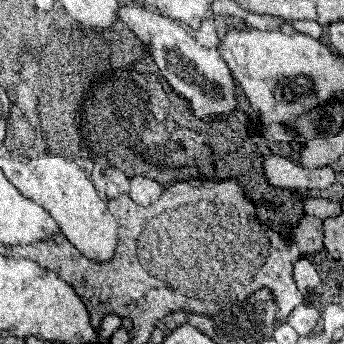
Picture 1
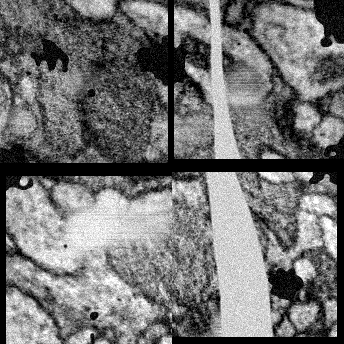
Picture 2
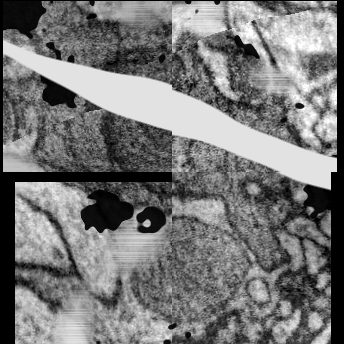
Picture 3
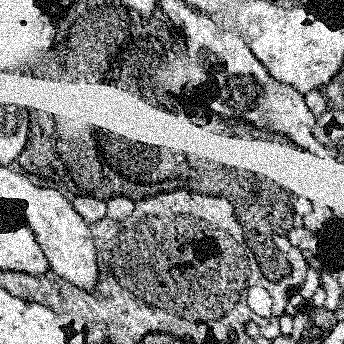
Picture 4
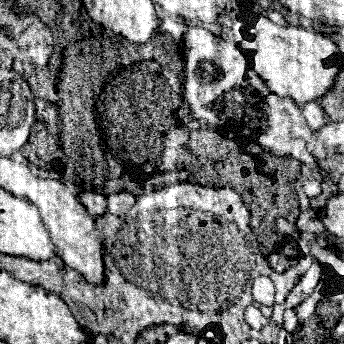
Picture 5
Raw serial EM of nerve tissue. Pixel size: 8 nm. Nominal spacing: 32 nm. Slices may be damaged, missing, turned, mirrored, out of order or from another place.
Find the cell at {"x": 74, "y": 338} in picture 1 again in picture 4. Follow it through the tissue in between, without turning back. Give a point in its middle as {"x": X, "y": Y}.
{"x": 21, "y": 333}

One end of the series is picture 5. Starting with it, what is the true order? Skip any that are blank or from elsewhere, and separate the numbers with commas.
5, 4, 3, 2, 1

